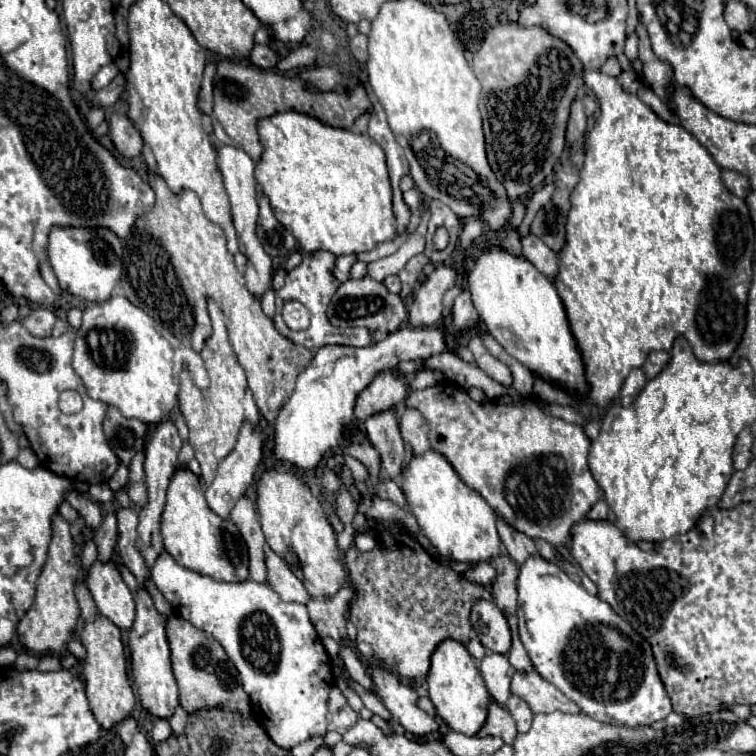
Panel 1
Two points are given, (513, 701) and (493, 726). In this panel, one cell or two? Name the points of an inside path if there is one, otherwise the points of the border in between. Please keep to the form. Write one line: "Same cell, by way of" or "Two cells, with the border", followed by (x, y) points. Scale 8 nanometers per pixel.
Two cells, with the border (505, 705), (505, 707), (510, 711), (510, 714), (512, 715), (514, 722), (516, 723), (516, 728), (519, 733)

